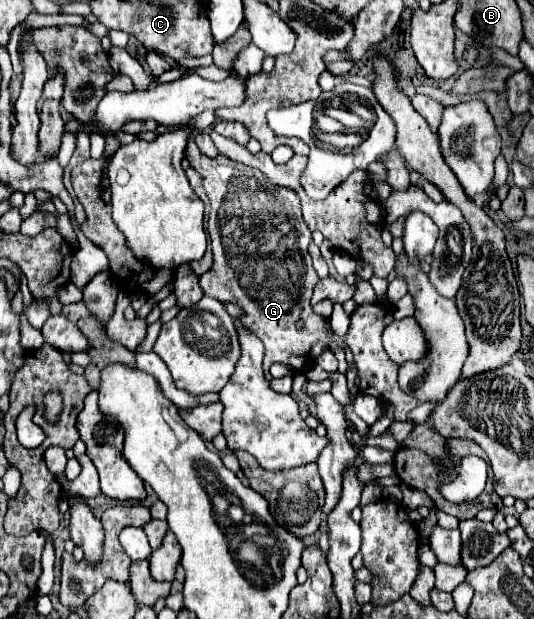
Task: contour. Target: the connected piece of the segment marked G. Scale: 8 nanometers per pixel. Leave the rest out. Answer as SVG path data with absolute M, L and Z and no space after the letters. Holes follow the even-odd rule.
M193 140L185 146L185 158L189 164L201 174L205 194L211 202L209 212L209 236L211 236L211 248L213 248L213 264L209 272L205 272L199 278L201 290L207 296L213 296L217 300L227 300L243 308L241 322L255 332L261 342L265 344L265 358L263 358L263 370L267 372L273 362L281 362L293 370L307 370L315 364L317 356L321 356L323 350L329 348L329 334L331 324L329 318L323 318L313 312L309 300L313 294L313 288L319 282L317 272L311 266L311 256L307 252L307 246L311 242L311 232L301 216L301 202L297 194L291 188L273 186L259 170L253 170L241 162L233 162L225 156L209 158L205 156ZM297 320L305 320L305 330L297 330Z

